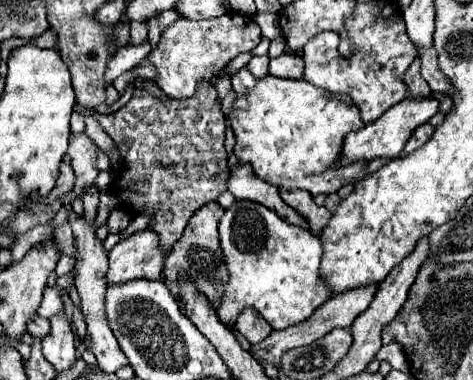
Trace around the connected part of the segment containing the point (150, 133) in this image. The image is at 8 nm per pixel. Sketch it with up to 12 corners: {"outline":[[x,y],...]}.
{"outline":[[214,86],[186,100],[134,88],[92,116],[126,168],[112,192],[170,252],[226,190]]}

